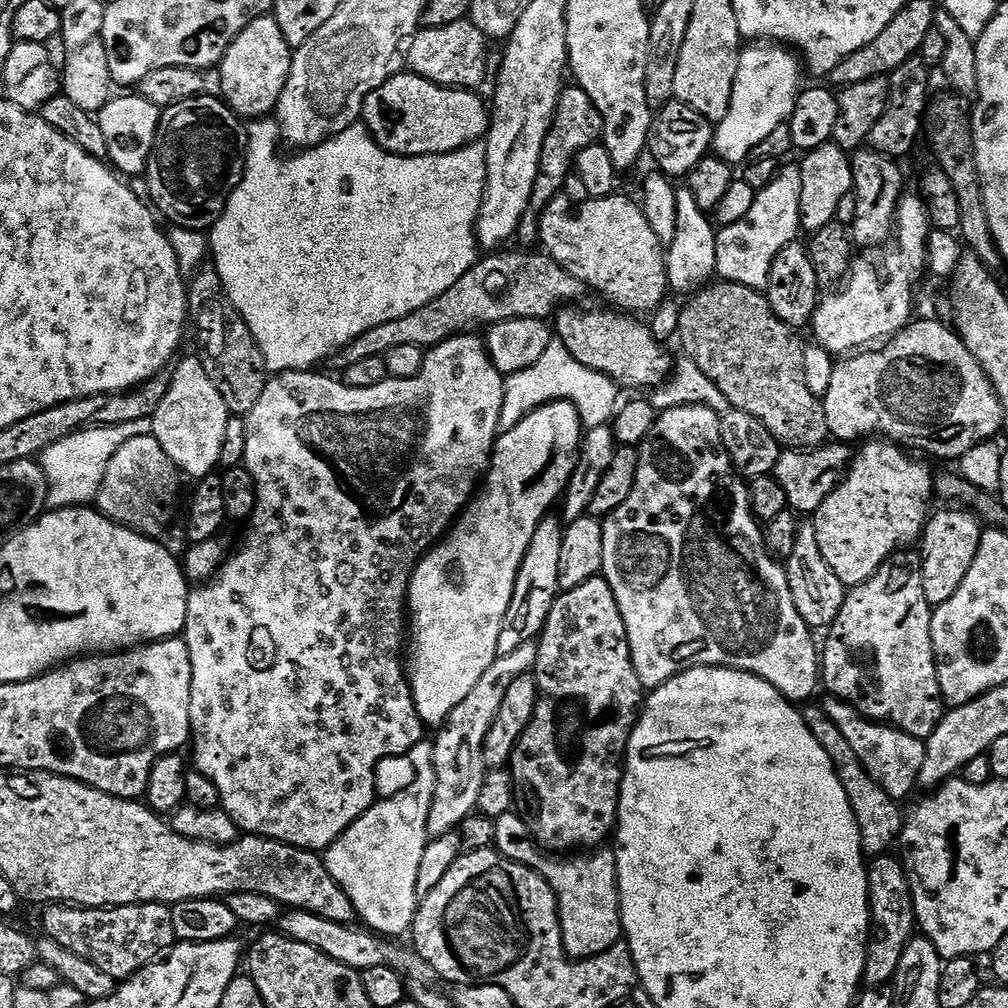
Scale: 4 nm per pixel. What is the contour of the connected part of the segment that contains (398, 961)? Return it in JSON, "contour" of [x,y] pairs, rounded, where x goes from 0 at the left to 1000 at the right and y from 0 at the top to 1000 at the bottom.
{"contour":[[[293,903],[283,904],[276,914],[277,924],[281,928],[286,929],[289,933],[300,935],[304,938],[312,938],[312,942],[319,942],[319,946],[353,961],[356,965],[371,962],[371,958],[387,958],[413,974],[425,974],[430,971],[429,959],[419,949],[413,947],[412,943],[405,941],[404,944],[403,941],[393,938],[396,936],[386,935],[368,923],[353,920],[349,917],[323,915],[323,911],[319,911],[315,907]]]}

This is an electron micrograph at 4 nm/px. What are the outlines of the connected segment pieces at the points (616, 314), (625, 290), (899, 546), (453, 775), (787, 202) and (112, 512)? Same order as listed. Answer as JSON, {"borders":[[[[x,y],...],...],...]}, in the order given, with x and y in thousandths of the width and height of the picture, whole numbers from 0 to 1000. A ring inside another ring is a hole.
{"borders":[[[[561,304],[551,311],[550,333],[551,336],[559,339],[562,347],[565,347],[565,351],[570,357],[577,359],[577,363],[585,363],[585,367],[601,371],[619,387],[622,385],[650,387],[664,376],[665,370],[668,368],[668,354],[665,355],[659,350],[659,345],[651,338],[650,331],[641,322],[634,321],[631,318],[634,316],[613,308],[602,310],[599,306],[591,306],[588,310],[570,310],[569,307],[570,305]]],[[[559,192],[552,194],[535,211],[534,238],[540,241],[539,249],[548,255],[551,262],[557,262],[576,283],[592,286],[599,294],[611,298],[610,305],[623,312],[647,310],[659,298],[663,286],[660,247],[653,232],[645,228],[639,207],[634,201],[622,198],[616,192],[593,194],[579,202],[567,202]]],[[[869,435],[858,439],[857,442],[854,448],[848,449],[839,471],[830,480],[829,485],[808,509],[812,546],[815,546],[815,554],[819,554],[819,562],[827,565],[827,569],[838,581],[859,577],[884,552],[908,541],[916,533],[917,522],[923,511],[921,495],[926,495],[927,492],[926,469],[921,469],[919,461],[904,456],[901,453],[904,451],[894,441]]],[[[488,667],[478,669],[474,681],[470,681],[470,685],[462,688],[461,694],[444,709],[444,717],[434,725],[437,727],[429,738],[433,783],[425,813],[426,830],[441,829],[453,824],[457,815],[473,805],[475,785],[478,784],[482,773],[480,737],[486,720],[498,700],[501,684],[499,678],[488,683],[489,673]]],[[[779,162],[758,188],[751,189],[744,212],[735,219],[719,223],[710,231],[711,264],[715,279],[724,282],[744,284],[751,288],[762,285],[762,273],[768,256],[779,244],[795,233],[794,198],[796,192],[796,173],[793,162]]],[[[134,433],[129,435],[129,438],[117,442],[117,450],[109,454],[93,500],[101,511],[113,519],[143,532],[159,534],[175,512],[179,476],[181,477],[179,465],[173,458],[169,458],[169,450],[161,446],[155,433]]]]}

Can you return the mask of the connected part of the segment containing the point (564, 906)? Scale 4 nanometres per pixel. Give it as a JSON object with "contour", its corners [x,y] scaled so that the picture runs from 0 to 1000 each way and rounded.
{"contour":[[[507,804],[491,815],[492,844],[504,853],[530,863],[544,876],[546,883],[550,883],[560,941],[567,951],[580,952],[616,936],[619,920],[615,910],[615,876],[611,846],[606,840],[596,840],[586,847],[549,847],[529,833],[515,806]]]}

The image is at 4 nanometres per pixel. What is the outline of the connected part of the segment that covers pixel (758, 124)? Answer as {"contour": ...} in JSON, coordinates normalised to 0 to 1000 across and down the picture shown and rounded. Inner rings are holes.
{"contour":[[[750,42],[739,47],[728,77],[724,109],[720,109],[720,117],[713,119],[708,127],[706,147],[709,154],[715,155],[724,164],[737,164],[752,141],[756,141],[767,129],[772,129],[772,125],[782,122],[796,90],[794,71],[796,75],[796,63],[791,53],[773,43]]]}

